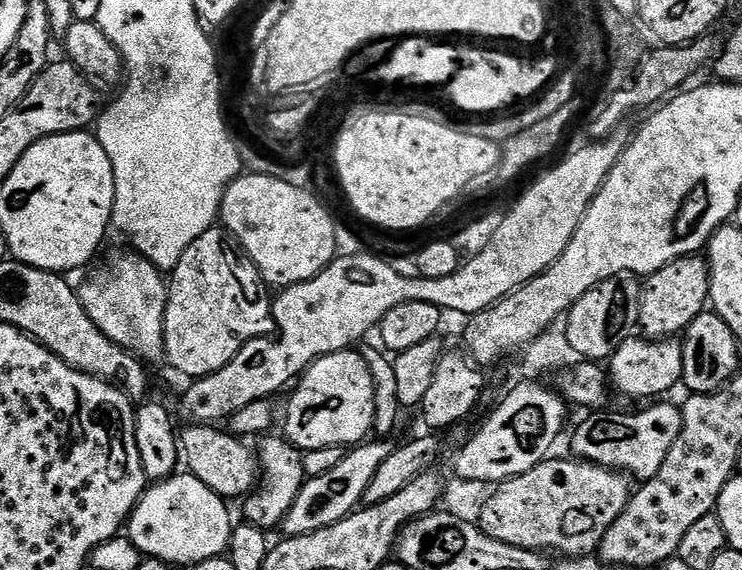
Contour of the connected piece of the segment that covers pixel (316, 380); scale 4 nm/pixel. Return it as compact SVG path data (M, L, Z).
M359 351L320 357L304 369L291 392L288 409L284 412L282 436L295 448L309 452L322 450L322 446L356 446L369 439L376 409L376 387Z

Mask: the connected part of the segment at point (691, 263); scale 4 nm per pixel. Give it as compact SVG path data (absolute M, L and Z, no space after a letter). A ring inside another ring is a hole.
M703 255L684 256L681 260L662 266L643 281L640 289L640 323L643 335L649 340L666 340L687 332L690 322L709 307L708 262Z

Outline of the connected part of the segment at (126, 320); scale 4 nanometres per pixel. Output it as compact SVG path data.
M127 250L108 264L105 272L79 285L78 295L94 326L119 348L135 354L141 361L164 356L164 311L168 301L168 284L159 269L144 256Z

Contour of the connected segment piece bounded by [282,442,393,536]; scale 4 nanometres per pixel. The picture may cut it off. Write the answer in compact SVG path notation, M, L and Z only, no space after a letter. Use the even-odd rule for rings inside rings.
M364 442L345 451L344 460L338 462L338 466L334 466L334 470L326 470L326 474L305 479L298 498L294 498L294 506L290 506L284 519L282 525L284 536L301 536L317 532L326 526L334 526L361 503L365 490L374 478L374 474L378 472L378 466L382 466L382 462L386 462L386 458L393 450L391 443L372 443Z

